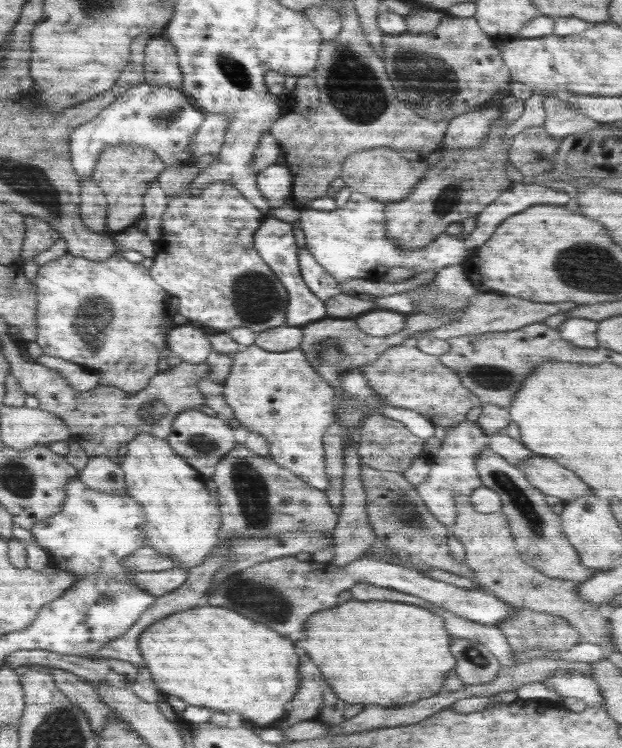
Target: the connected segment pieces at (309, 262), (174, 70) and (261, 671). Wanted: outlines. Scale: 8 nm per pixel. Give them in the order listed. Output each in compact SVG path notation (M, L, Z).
M307 248L298 251L300 272L306 286L325 304L331 296L342 294L343 290L339 282L308 252Z
M156 34L156 36L150 37L145 48L142 64L145 82L181 90L183 74L177 52L170 40L164 34Z
M204 606L190 608L190 610L184 610L184 612L178 612L178 614L172 614L168 616L166 620L158 620L158 624L152 624L150 628L144 629L139 636L138 651L140 651L140 657L145 662L145 666L151 674L152 680L157 685L157 688L166 695L178 696L188 702L192 706L203 706L209 709L217 710L225 713L239 713L242 715L246 722L251 722L256 726L267 726L276 720L282 718L286 714L287 710L284 709L284 704L288 700L292 700L298 692L300 680L298 680L298 654L296 654L296 648L294 643L289 639L282 638L277 632L272 632L268 628L264 628L262 624L254 623L252 620L244 616L240 616L238 612L234 612L230 608L220 606Z

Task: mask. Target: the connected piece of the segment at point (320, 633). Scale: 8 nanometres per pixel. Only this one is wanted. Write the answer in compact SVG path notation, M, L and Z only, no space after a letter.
M356 600L339 602L336 608L322 610L310 616L304 632L306 638L296 642L296 647L302 648L318 666L327 687L332 688L340 700L350 704L399 707L431 697L442 692L447 672L456 664L456 659L450 653L454 636L448 636L448 631L444 630L444 619L412 604Z

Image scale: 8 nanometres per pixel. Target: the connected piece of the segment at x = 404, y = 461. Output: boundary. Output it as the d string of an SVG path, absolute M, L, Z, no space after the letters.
M372 414L366 418L361 428L359 444L356 449L364 466L384 470L394 469L401 473L410 466L415 457L424 455L424 443L425 440L408 430L404 423L382 415Z

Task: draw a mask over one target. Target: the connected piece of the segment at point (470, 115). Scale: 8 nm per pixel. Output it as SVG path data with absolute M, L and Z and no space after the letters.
M498 97L498 100L490 100L480 110L474 110L450 120L442 148L470 149L482 146L488 140L492 122L499 117L500 106L501 100Z

